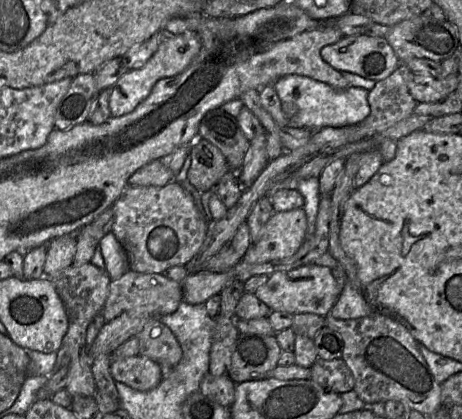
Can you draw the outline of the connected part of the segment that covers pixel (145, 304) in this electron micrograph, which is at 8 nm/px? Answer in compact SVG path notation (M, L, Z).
M128 269L120 278L111 280L102 314L106 322L115 319L124 312L132 315L161 317L174 313L182 301L181 283L170 280L163 274L139 273Z

